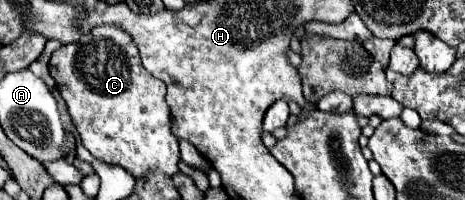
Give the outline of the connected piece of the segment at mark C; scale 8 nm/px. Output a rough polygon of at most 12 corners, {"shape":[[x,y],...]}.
{"shape":[[117,26],[49,60],[81,144],[179,172],[165,84]]}

